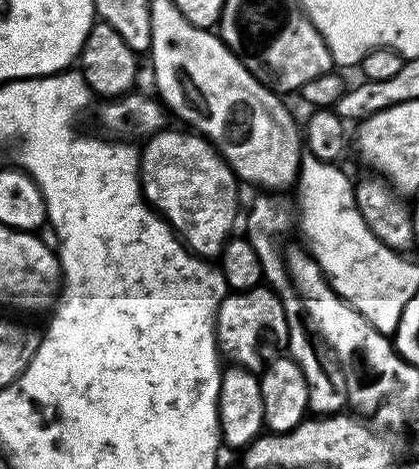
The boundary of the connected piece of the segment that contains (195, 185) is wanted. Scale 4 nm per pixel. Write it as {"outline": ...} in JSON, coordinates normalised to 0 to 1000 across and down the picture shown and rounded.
{"outline":[[[411,273],[377,279],[348,296],[348,311],[337,320],[337,373],[339,407],[348,429],[360,433],[401,469],[413,486],[427,493],[430,505],[449,520],[451,529],[475,546],[525,544],[525,537],[551,501],[558,497],[556,471],[566,465],[566,397],[570,384],[556,360],[566,345],[554,345],[556,337],[539,345],[547,320],[532,322],[530,311],[523,324],[516,320],[527,303],[508,311],[489,290],[494,277],[482,288],[442,281],[432,286]]]}

